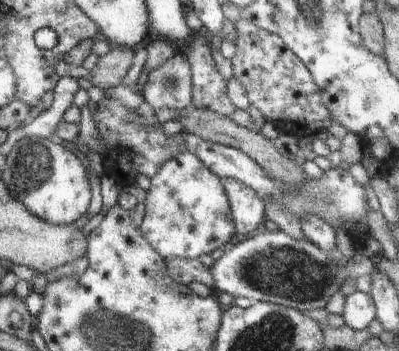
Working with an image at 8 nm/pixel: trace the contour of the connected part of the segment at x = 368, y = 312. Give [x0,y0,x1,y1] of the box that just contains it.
[342,290,377,331]

